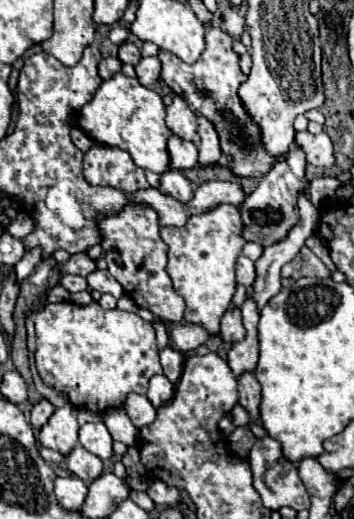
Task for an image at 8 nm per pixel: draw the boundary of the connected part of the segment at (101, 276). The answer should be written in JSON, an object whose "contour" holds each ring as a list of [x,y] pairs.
{"contour":[[[96,269],[96,271],[92,271],[92,273],[86,277],[86,281],[88,281],[88,285],[90,285],[92,289],[96,289],[96,291],[100,291],[100,293],[110,293],[110,295],[114,295],[116,299],[120,299],[120,297],[124,295],[122,285],[120,285],[108,271]]]}

